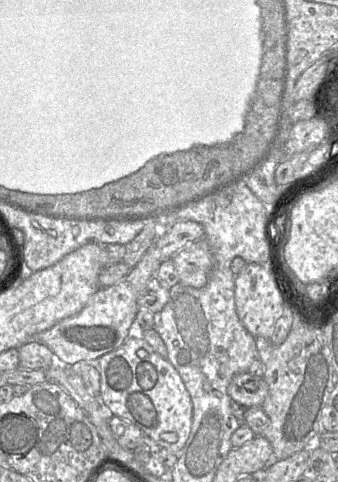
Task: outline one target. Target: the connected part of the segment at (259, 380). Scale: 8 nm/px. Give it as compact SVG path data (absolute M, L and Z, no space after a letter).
M248 372L236 374L229 386L231 399L244 407L261 407L268 395L268 385L263 377Z

